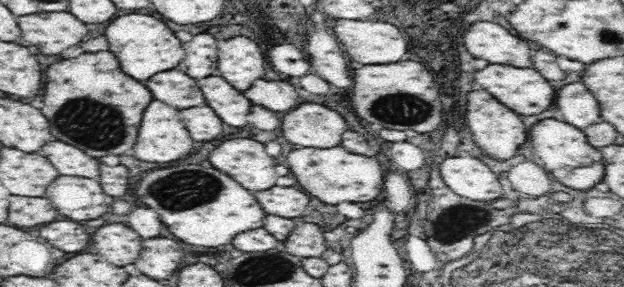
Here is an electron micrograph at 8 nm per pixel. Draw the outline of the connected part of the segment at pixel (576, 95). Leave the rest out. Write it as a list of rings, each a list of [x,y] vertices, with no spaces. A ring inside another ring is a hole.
[[[581,82],[567,84],[557,92],[557,110],[561,112],[561,120],[575,126],[575,128],[587,128],[595,122],[601,122],[599,118],[599,104],[593,96],[589,96],[587,88]]]

